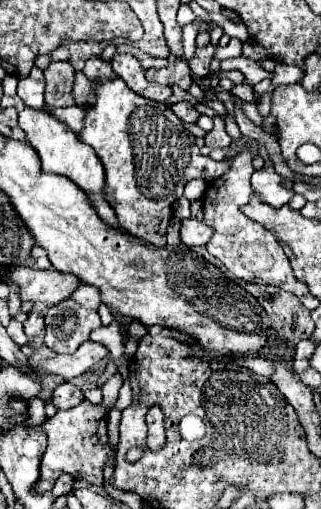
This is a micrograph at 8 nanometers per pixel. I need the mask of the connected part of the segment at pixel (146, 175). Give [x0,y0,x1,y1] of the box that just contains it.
[78,77,230,247]

